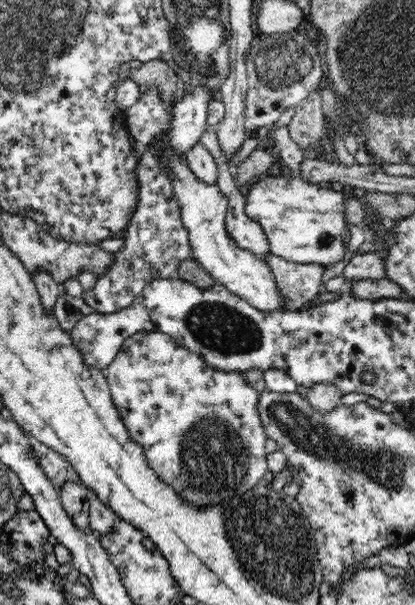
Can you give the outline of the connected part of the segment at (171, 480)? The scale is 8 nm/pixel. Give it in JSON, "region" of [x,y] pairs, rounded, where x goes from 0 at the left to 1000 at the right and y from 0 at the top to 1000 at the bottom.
{"region":[[[349,545],[318,552],[294,567],[284,585],[272,592],[260,608],[248,612],[248,617],[263,635],[267,658],[287,679],[289,689],[296,691],[296,702],[306,706],[316,724],[347,742],[359,770],[376,780],[376,785],[419,807],[439,825],[448,825],[448,831],[472,835],[472,838],[499,838],[518,835],[520,830],[535,830],[554,820],[588,817],[595,810],[631,800],[634,788],[646,779],[643,750],[636,745],[636,734],[641,734],[646,721],[629,694],[629,684],[624,684],[627,650],[612,643],[607,633],[593,630],[590,617],[516,610],[492,598],[482,587],[467,585],[446,572],[431,570],[410,554]]]}

